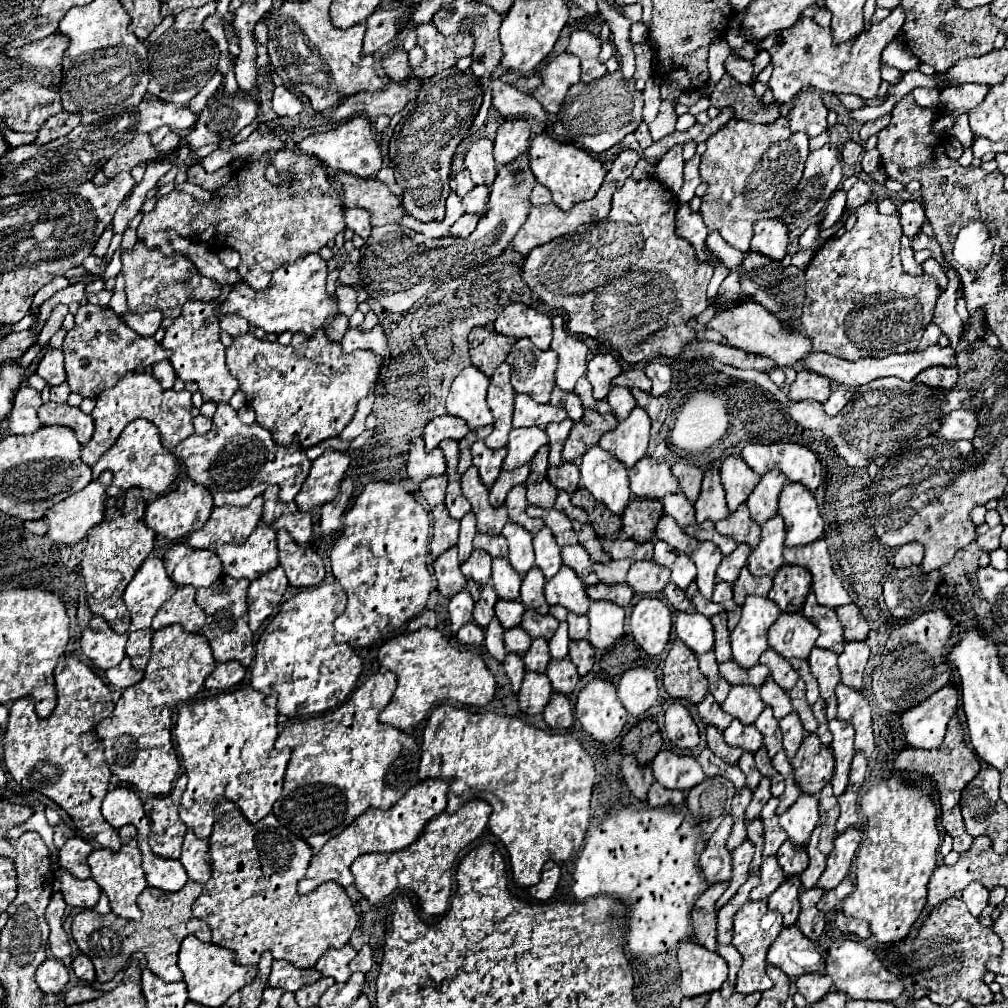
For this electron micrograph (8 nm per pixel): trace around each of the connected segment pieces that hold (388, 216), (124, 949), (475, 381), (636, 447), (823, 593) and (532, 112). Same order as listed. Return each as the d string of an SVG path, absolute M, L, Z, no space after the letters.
M334 171L328 175L334 185L342 185L344 207L362 207L370 211L372 225L398 223L404 211L400 209L400 199L394 197L384 183L378 179L360 179L358 175L346 171Z
M188 881L180 891L176 893L164 893L154 887L146 887L144 893L140 893L137 904L142 909L140 921L126 921L122 917L116 917L114 913L100 915L96 911L84 909L80 911L72 921L72 937L78 943L80 951L90 957L96 969L96 981L108 983L114 979L114 975L126 965L128 957L136 951L142 951L148 969L154 971L164 981L180 981L182 971L176 963L180 943L186 935L196 935L200 941L210 941L210 927L204 925L200 919L192 915L192 903L202 893L200 883Z
M474 365L462 369L448 393L446 409L450 415L460 415L470 429L492 425L494 417L490 413L490 407L486 405L486 389L490 379L480 373Z
M634 407L630 415L620 421L620 425L602 435L600 447L622 461L626 467L632 467L638 459L646 455L650 441L650 419L642 407Z
M818 539L816 543L808 543L804 547L786 547L784 561L790 565L802 565L812 573L812 591L816 593L820 605L846 605L846 589L832 569L824 539Z
M482 78L480 83L483 89L492 89L492 105L498 109L500 115L508 117L534 117L538 121L548 121L548 113L536 103L536 99L530 99L530 95L520 93L516 87L508 85L501 80Z

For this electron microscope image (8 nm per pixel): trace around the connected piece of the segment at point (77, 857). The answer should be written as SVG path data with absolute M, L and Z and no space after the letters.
M72 837L66 841L66 845L60 849L60 867L68 869L78 879L90 877L90 867L86 863L86 857L92 853L92 845L82 837Z

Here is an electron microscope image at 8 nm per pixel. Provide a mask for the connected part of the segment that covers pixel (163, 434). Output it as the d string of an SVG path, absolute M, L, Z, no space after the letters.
M128 373L124 375L112 389L104 391L96 399L96 407L92 411L94 419L94 435L82 447L82 461L86 465L94 465L96 459L106 453L122 433L122 429L134 419L148 419L160 429L160 439L166 449L174 449L178 441L190 437L194 433L192 427L192 393L182 389L162 389L160 383L150 373Z

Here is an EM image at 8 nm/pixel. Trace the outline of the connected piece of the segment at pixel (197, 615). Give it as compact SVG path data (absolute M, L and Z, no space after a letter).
M178 587L176 593L162 605L152 621L152 629L162 629L172 623L180 623L186 631L198 633L206 621L206 615L194 601L194 587Z

